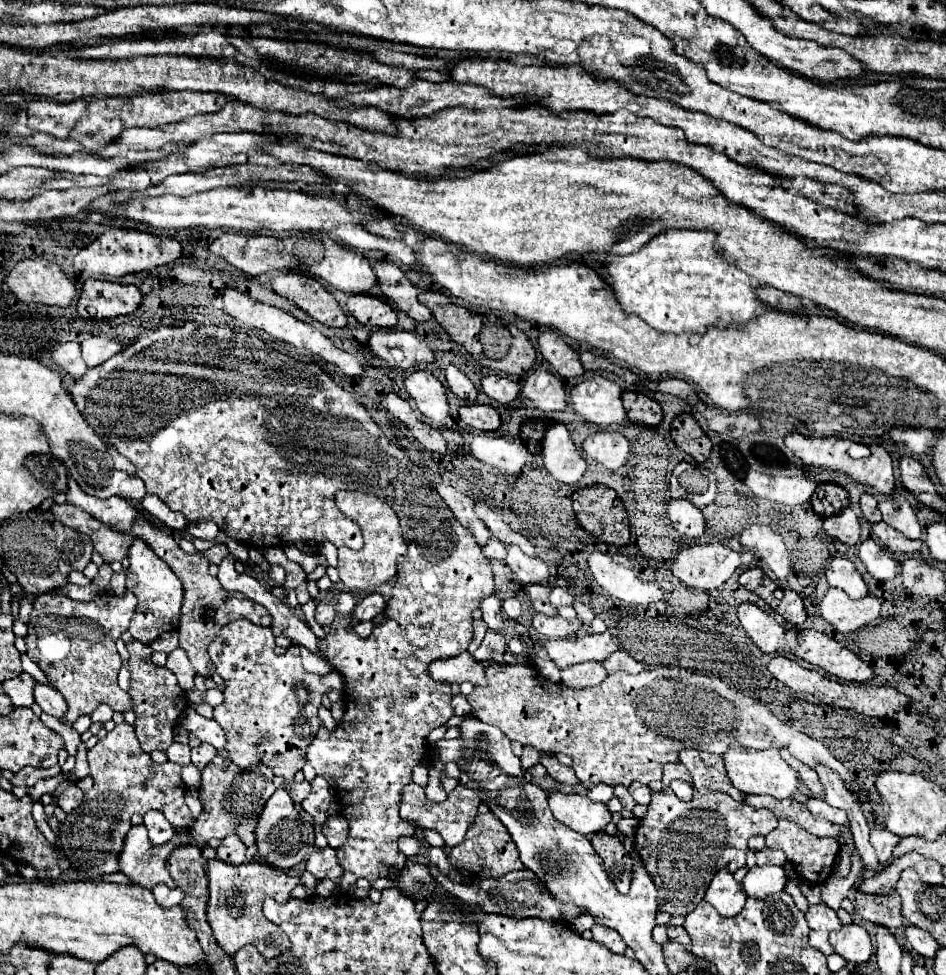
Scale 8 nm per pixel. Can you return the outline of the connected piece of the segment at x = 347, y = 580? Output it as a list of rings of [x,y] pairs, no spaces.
[[[338,491],[336,505],[346,517],[350,517],[360,525],[364,535],[364,547],[360,551],[345,547],[338,548],[338,573],[344,587],[348,591],[368,591],[390,581],[396,575],[398,557],[408,553],[394,509],[382,499],[360,491]]]

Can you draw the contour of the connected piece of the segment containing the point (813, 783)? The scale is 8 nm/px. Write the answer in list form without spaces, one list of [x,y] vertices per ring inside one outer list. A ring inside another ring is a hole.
[[[790,755],[790,765],[796,769],[796,773],[800,775],[800,779],[804,781],[804,785],[816,795],[816,797],[824,797],[824,787],[820,785],[820,781],[818,781],[818,775],[816,775],[816,771],[814,769],[810,769],[808,765],[804,765],[802,761],[798,761],[798,759],[794,759],[792,755]]]

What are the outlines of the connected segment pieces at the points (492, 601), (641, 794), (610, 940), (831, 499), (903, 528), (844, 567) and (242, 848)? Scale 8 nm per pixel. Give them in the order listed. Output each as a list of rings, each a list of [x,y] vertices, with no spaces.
[[[492,595],[492,597],[486,597],[486,601],[482,601],[480,609],[484,613],[484,623],[488,625],[490,631],[500,631],[504,629],[504,619],[502,619],[502,611],[500,611],[500,601]]]
[[[632,783],[632,785],[628,787],[628,791],[632,793],[632,797],[634,797],[636,803],[640,803],[640,805],[648,805],[648,803],[650,803],[650,789],[648,789],[646,785],[642,785],[642,783]]]
[[[594,925],[592,927],[592,935],[594,935],[594,939],[598,939],[598,943],[606,945],[614,953],[624,953],[624,949],[626,949],[626,943],[622,941],[622,937],[614,929],[610,929],[610,927]]]
[[[834,483],[818,485],[814,491],[814,497],[812,497],[812,507],[814,507],[816,515],[820,515],[820,517],[842,513],[848,505],[850,505],[848,491]]]
[[[894,495],[894,497],[880,501],[880,513],[888,525],[892,525],[896,531],[906,535],[908,539],[920,539],[922,537],[922,529],[918,525],[916,513],[912,511],[910,503],[904,497]]]
[[[832,559],[826,569],[826,579],[830,587],[838,587],[852,599],[862,599],[868,595],[868,587],[862,575],[856,571],[854,563],[848,559]]]
[[[230,835],[230,837],[226,837],[226,839],[222,841],[222,845],[216,849],[216,857],[222,859],[224,863],[230,863],[230,865],[242,865],[242,863],[248,861],[246,845],[244,845],[238,837]]]

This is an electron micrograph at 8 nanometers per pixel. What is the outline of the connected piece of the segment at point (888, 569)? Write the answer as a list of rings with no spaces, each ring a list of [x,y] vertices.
[[[866,539],[864,543],[860,543],[858,555],[860,555],[862,563],[866,565],[866,571],[874,579],[886,581],[888,577],[896,575],[896,561],[886,551],[882,551],[882,547],[876,541]]]

